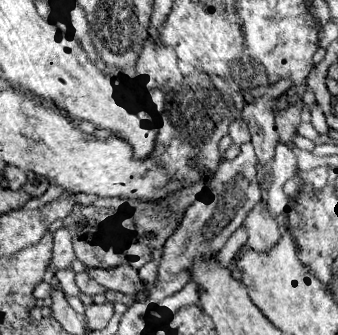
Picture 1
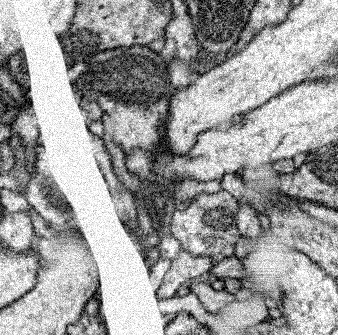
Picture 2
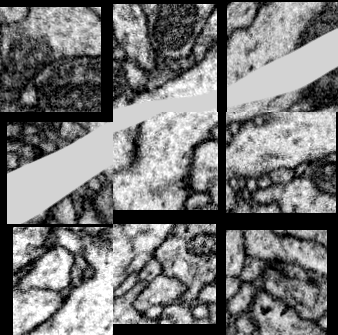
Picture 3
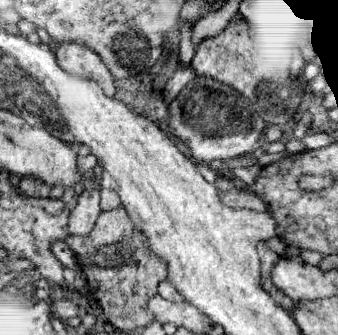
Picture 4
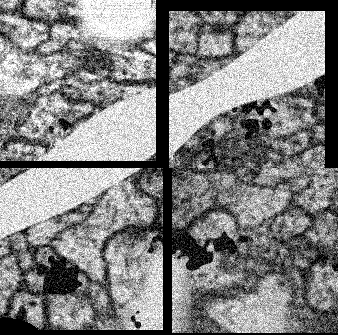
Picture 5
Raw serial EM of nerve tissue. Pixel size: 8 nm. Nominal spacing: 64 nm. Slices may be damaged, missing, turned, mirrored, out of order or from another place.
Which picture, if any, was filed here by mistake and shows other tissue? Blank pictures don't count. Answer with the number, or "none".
5

